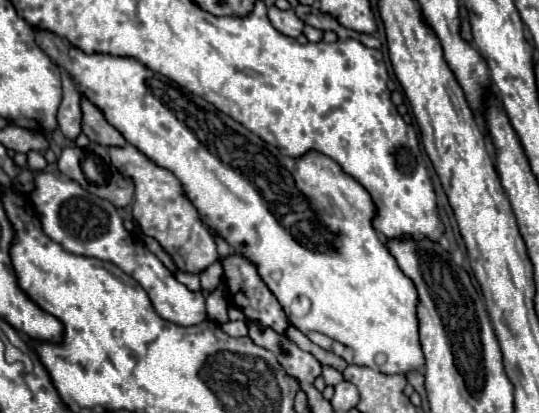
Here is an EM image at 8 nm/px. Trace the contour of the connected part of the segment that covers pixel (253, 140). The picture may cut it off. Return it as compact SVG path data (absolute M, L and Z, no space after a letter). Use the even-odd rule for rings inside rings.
M36 31L36 41L38 41L40 49L46 55L50 55L58 65L66 67L66 71L76 79L80 93L86 95L98 109L102 109L104 117L128 139L128 143L132 143L134 147L142 149L142 153L146 153L146 157L150 157L156 165L162 165L164 169L170 169L182 181L182 187L186 189L186 195L190 197L190 201L198 209L202 221L210 229L214 229L218 235L222 235L226 239L226 243L232 247L234 253L242 253L244 257L250 257L250 261L256 263L260 277L264 279L264 283L268 285L268 289L276 295L276 299L280 301L280 305L286 309L290 323L296 329L300 329L308 339L312 339L312 343L320 345L326 351L332 351L334 355L340 355L350 365L364 365L364 367L370 367L370 369L380 371L380 373L386 373L386 375L410 373L410 371L418 371L420 367L424 367L424 353L422 353L420 337L418 337L420 321L418 321L418 313L416 313L416 309L418 309L418 291L416 291L416 285L414 285L412 279L408 279L402 273L402 269L398 267L396 259L390 255L386 243L380 239L378 231L374 229L372 221L376 217L376 205L374 205L370 193L356 179L352 179L350 175L342 173L342 169L330 157L326 157L322 153L316 153L316 151L306 153L302 159L292 159L292 157L280 155L280 151L276 147L264 143L258 135L252 135L246 127L242 127L240 123L236 123L232 117L220 113L210 103L206 103L202 97L192 95L188 89L180 89L180 85L176 85L174 81L166 79L164 75L150 71L148 67L144 67L136 59L130 59L130 57L112 57L112 55L86 55L80 49L72 47L66 39L62 39L62 37L58 37L58 35L50 33L50 31ZM296 295L306 295L312 301L312 309L310 309L310 313L306 317L294 317L290 313L290 303L294 301Z

